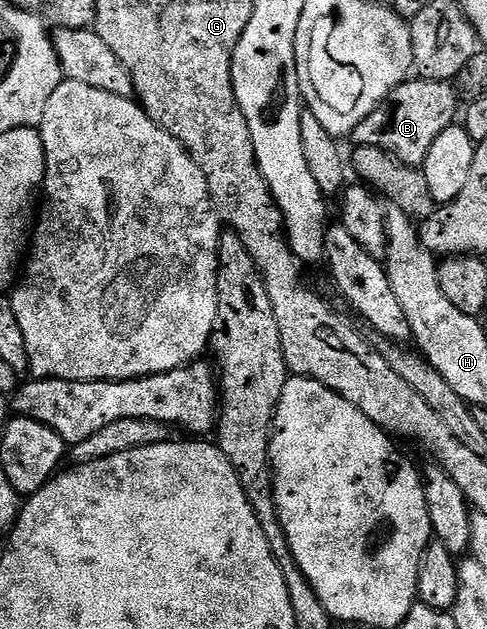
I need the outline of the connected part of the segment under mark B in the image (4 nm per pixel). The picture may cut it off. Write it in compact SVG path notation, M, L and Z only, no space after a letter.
M419 77L418 82L407 80L395 88L386 101L355 128L352 141L355 147L371 146L382 149L406 167L420 168L425 164L436 136L455 125L454 113L460 110L457 89L450 82L431 82Z

